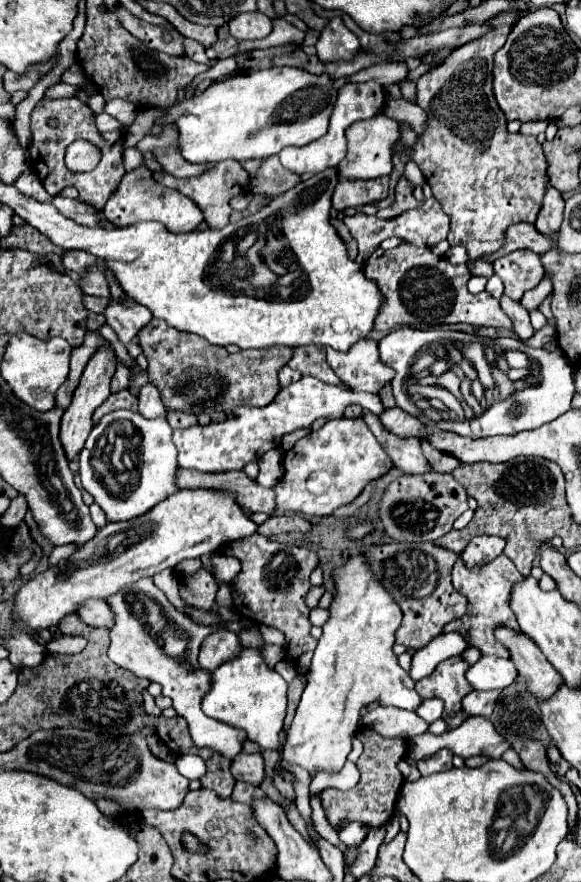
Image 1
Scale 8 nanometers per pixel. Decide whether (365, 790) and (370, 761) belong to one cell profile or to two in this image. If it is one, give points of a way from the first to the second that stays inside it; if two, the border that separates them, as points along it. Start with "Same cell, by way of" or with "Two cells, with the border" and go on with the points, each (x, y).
Same cell, by way of (377, 783)

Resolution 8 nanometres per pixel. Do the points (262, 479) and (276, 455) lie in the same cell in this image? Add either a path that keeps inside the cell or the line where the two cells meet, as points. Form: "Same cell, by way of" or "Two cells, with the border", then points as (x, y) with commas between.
Same cell, by way of (273, 469)

